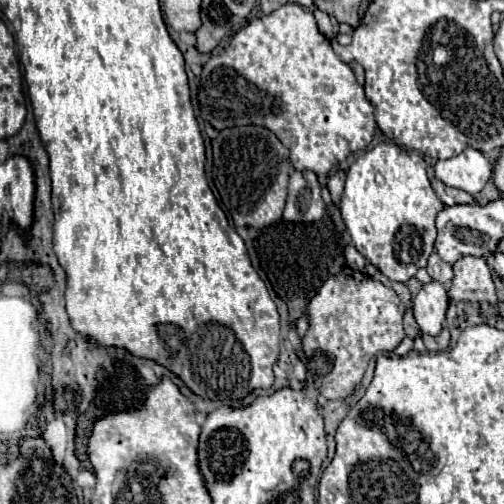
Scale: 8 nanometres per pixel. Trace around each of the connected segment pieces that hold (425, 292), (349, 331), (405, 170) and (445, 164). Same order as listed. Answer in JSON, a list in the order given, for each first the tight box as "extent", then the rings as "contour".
[{"extent":[412,281,448,335],"contour":[[[430,281],[412,299],[412,305],[414,305],[416,323],[420,325],[422,333],[438,335],[444,327],[444,313],[448,309],[446,289],[440,283]]]},{"extent":[302,267,404,399],"contour":[[[344,267],[340,273],[328,277],[320,291],[310,299],[308,303],[308,313],[310,313],[310,329],[302,339],[304,353],[306,357],[312,357],[314,351],[324,351],[332,359],[332,371],[328,375],[316,375],[318,389],[326,399],[344,399],[348,397],[354,387],[362,381],[364,371],[368,367],[368,361],[382,351],[394,351],[400,341],[404,339],[404,329],[402,329],[402,309],[400,309],[400,299],[396,299],[396,293],[382,283],[374,281],[372,277],[354,271],[350,267]]]},{"extent":[340,141,442,283],"contour":[[[392,141],[378,143],[348,167],[340,203],[344,225],[356,249],[392,281],[406,283],[420,267],[426,267],[434,251],[434,219],[442,209],[428,179],[428,165],[418,151]]]},{"extent":[434,149,492,193],"contour":[[[464,149],[460,155],[434,165],[436,179],[448,187],[466,193],[480,193],[492,177],[492,163],[476,149]]]}]

